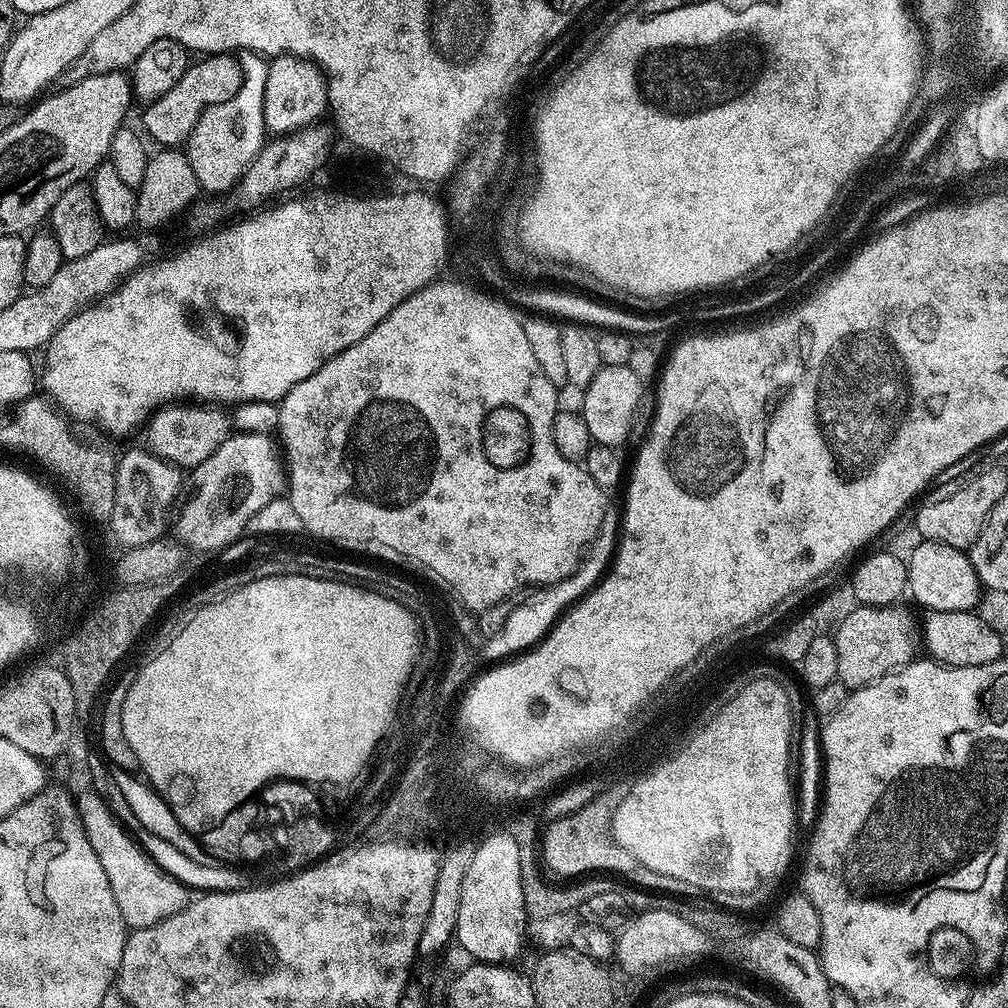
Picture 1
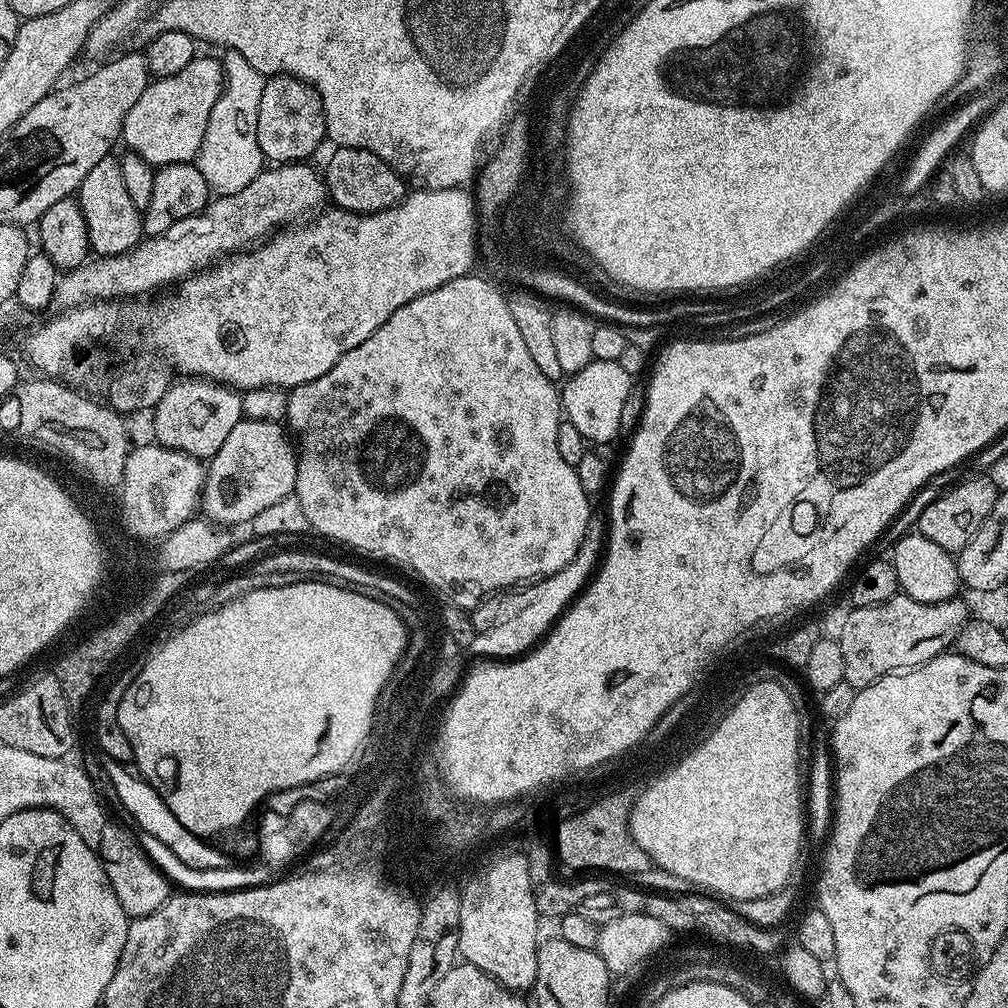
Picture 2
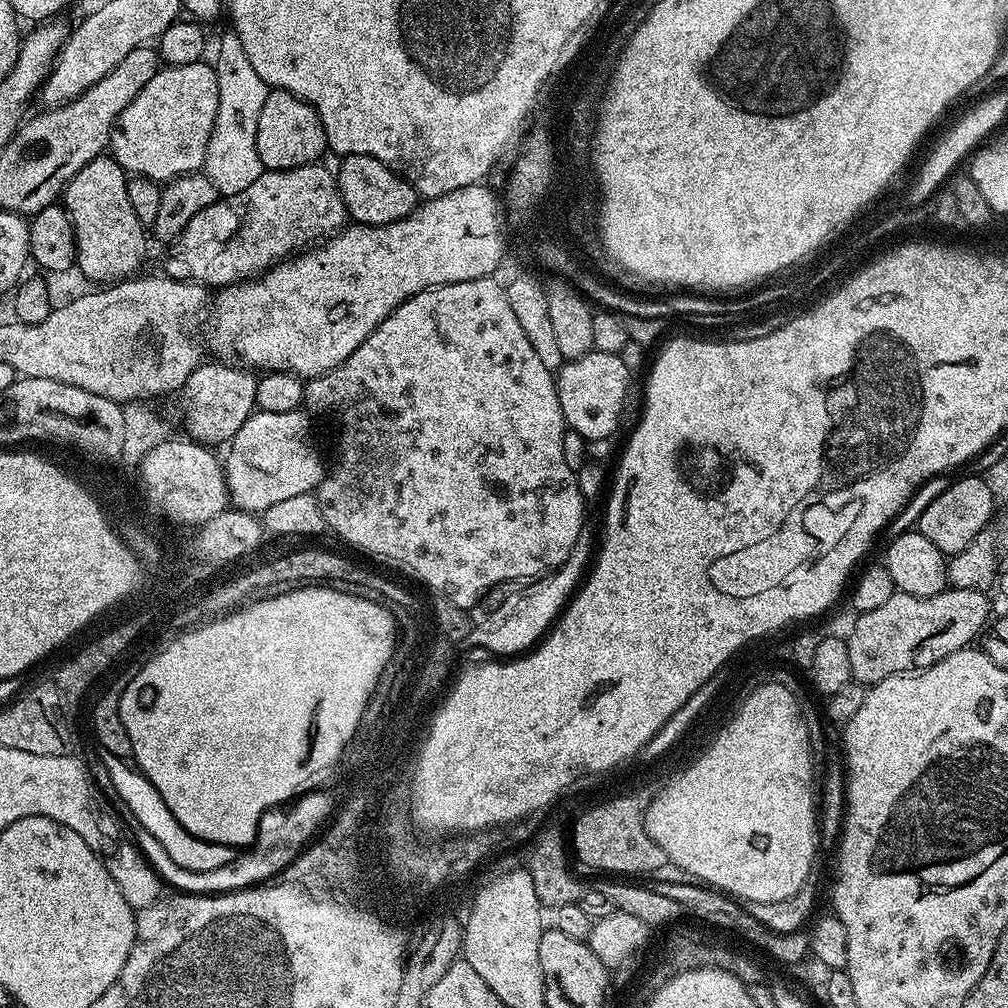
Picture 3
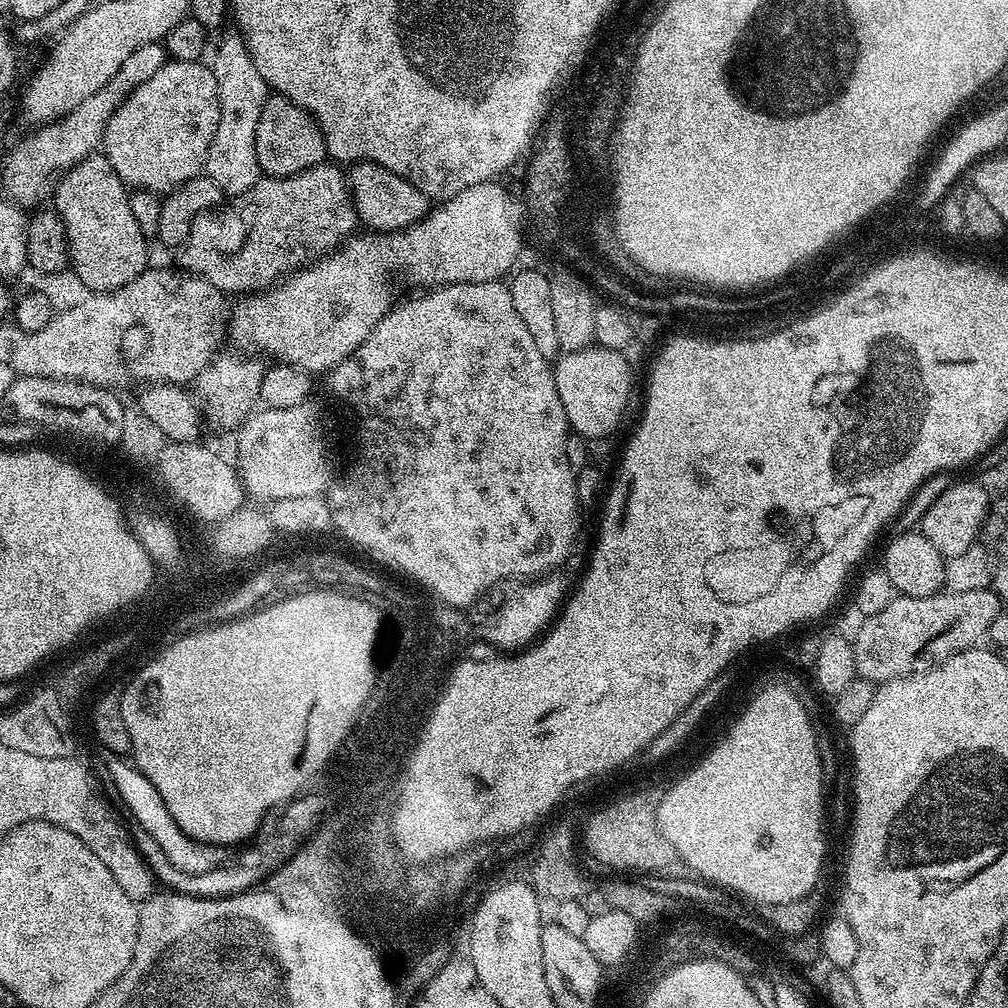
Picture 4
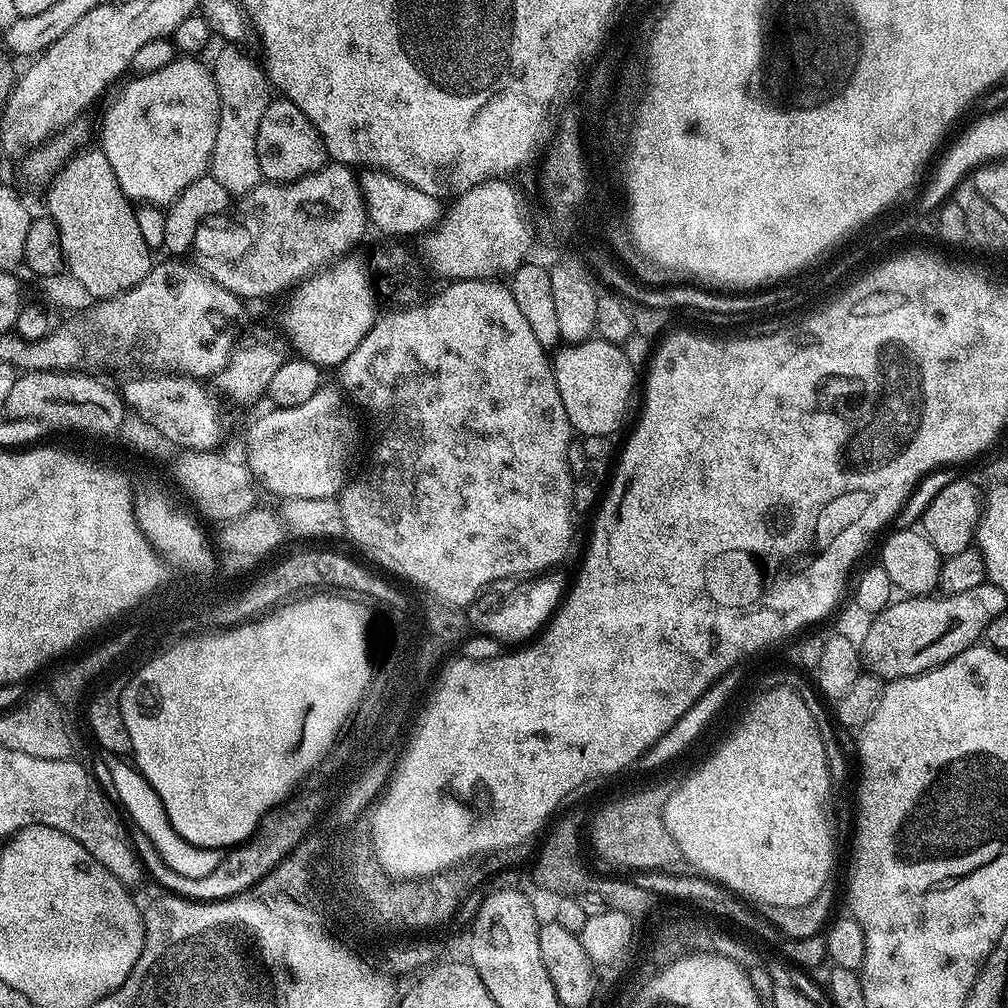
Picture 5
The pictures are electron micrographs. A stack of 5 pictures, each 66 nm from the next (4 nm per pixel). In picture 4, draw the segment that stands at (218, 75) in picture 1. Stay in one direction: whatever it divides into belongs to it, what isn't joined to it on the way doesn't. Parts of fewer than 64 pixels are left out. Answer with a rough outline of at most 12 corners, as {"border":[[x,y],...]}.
{"border":[[169,59],[116,107],[103,155],[129,189],[204,172],[218,82]]}

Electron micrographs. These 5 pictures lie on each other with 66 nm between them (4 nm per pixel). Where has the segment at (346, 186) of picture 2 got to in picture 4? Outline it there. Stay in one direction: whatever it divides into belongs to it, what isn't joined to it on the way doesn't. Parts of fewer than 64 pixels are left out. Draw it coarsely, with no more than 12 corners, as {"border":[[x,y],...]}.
{"border":[[369,160],[347,169],[356,219],[374,232],[423,220],[430,201]]}

